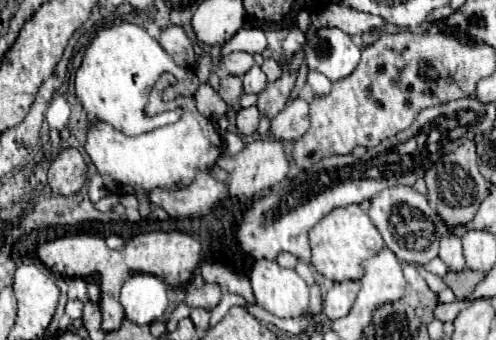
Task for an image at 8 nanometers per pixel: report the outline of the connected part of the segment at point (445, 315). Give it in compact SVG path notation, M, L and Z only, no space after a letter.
M466 299L466 301L454 301L454 303L450 303L450 305L442 305L442 303L438 303L438 307L436 307L436 311L434 311L434 317L436 319L440 319L440 321L454 321L456 319L456 315L464 309L464 307L470 307L474 303L474 299Z

